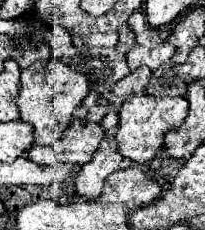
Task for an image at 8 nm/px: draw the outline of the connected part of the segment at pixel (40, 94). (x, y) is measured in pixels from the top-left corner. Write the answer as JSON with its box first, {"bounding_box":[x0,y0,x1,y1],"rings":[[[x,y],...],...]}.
{"bounding_box":[16,62,88,144],"rings":[[[34,62],[32,66],[24,68],[20,76],[20,96],[16,104],[22,122],[34,126],[34,144],[54,144],[68,128],[74,108],[88,96],[88,90],[88,78],[84,74],[78,74],[64,62],[60,62],[58,66],[50,62]]]}

